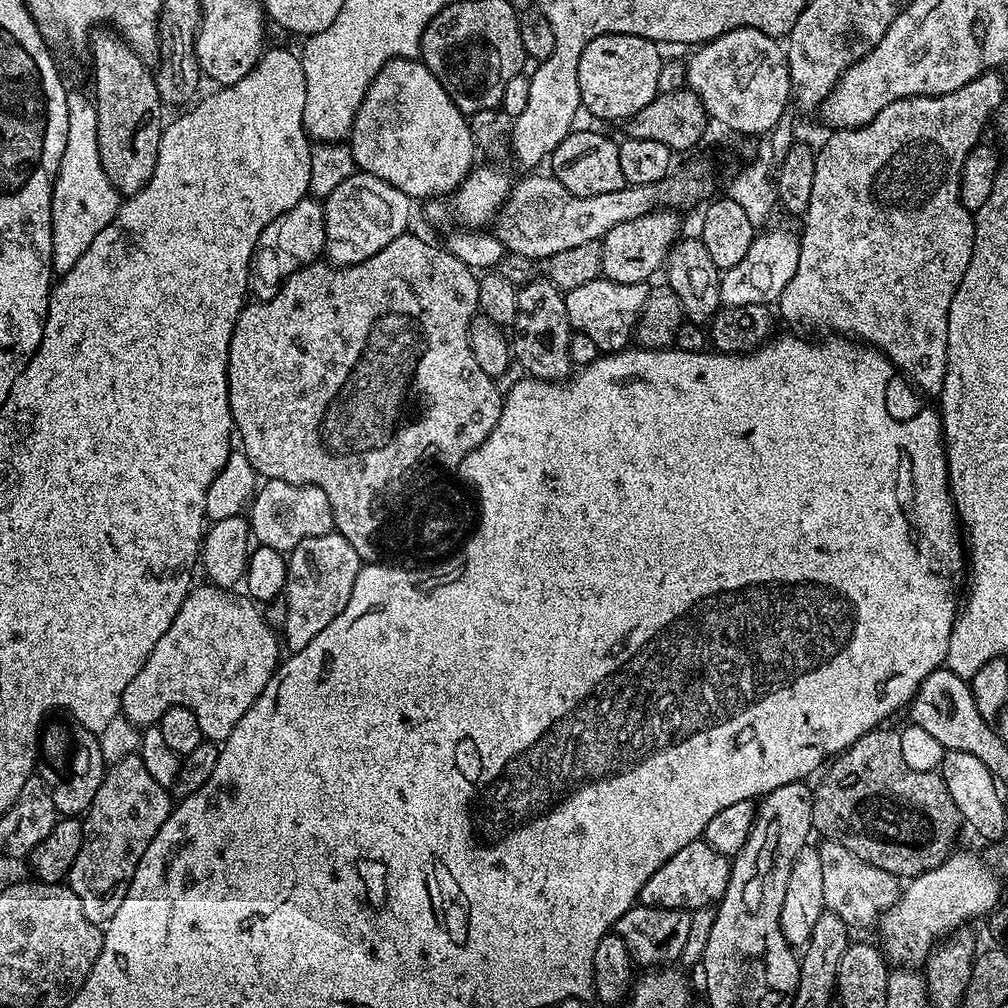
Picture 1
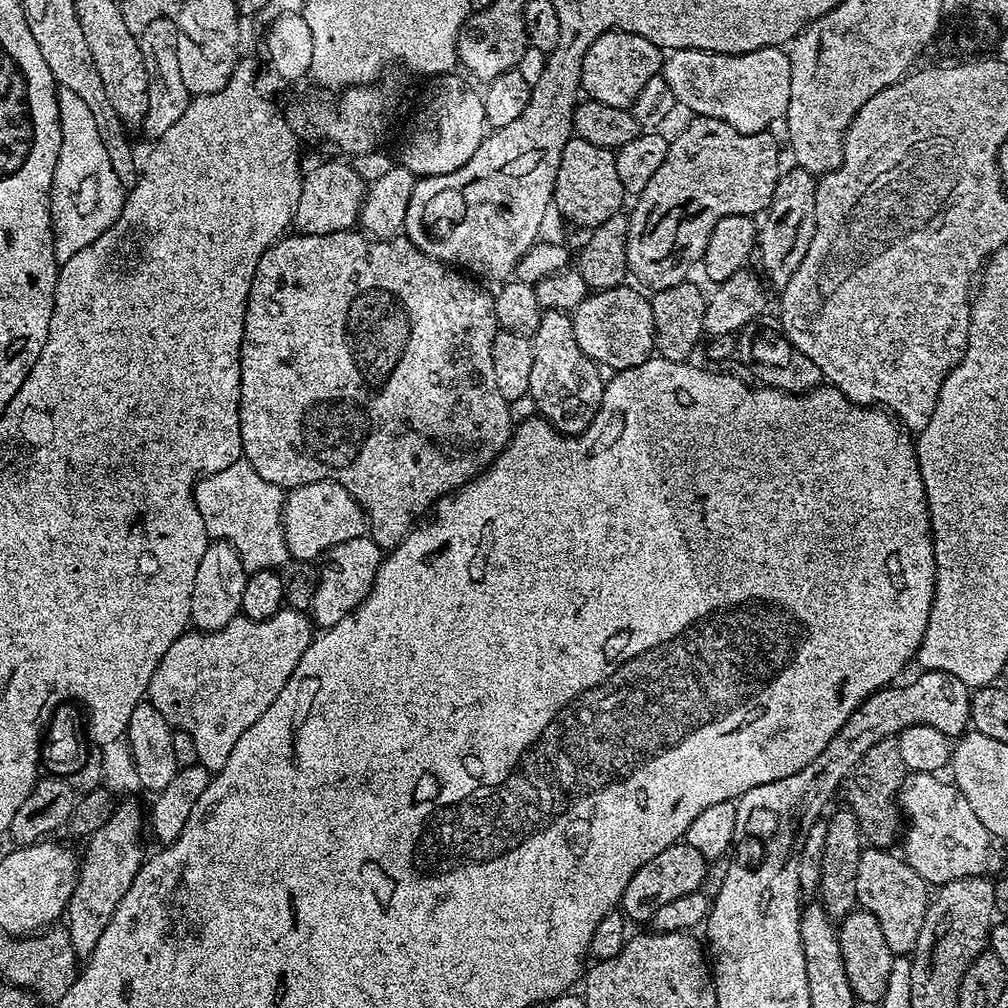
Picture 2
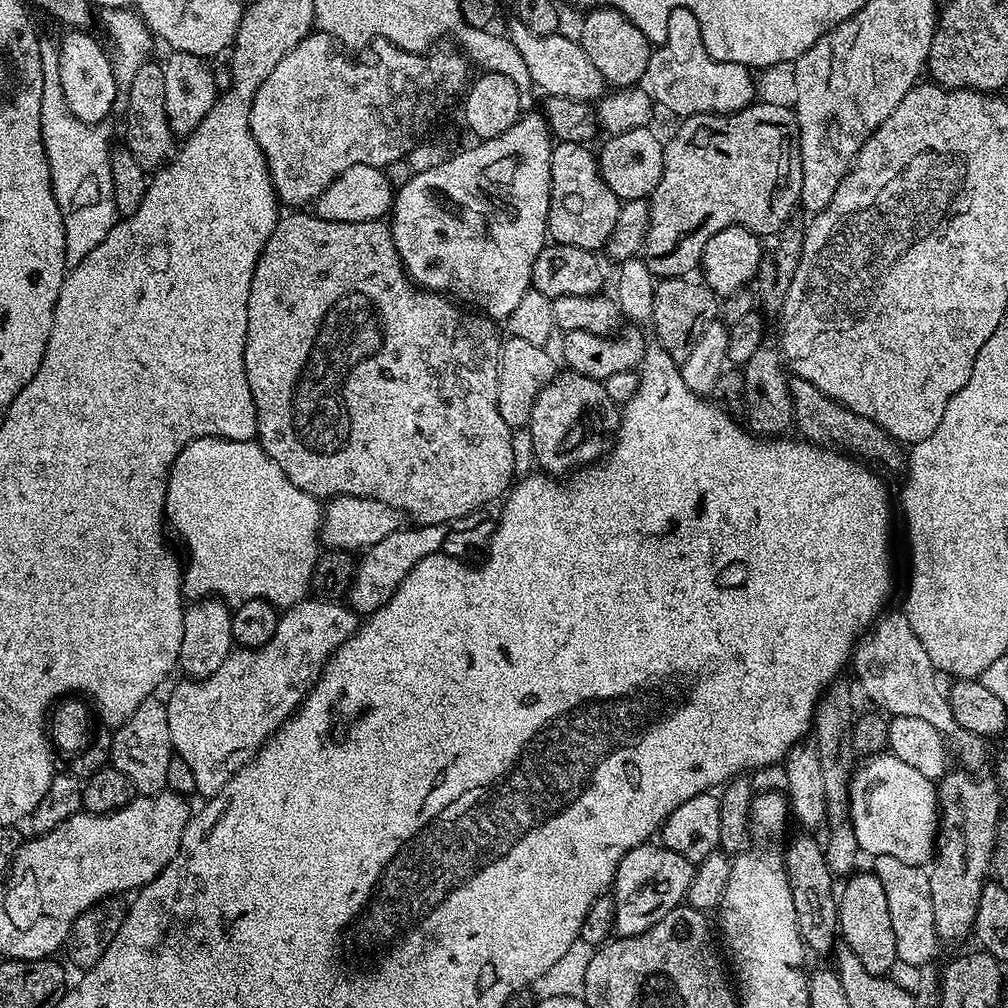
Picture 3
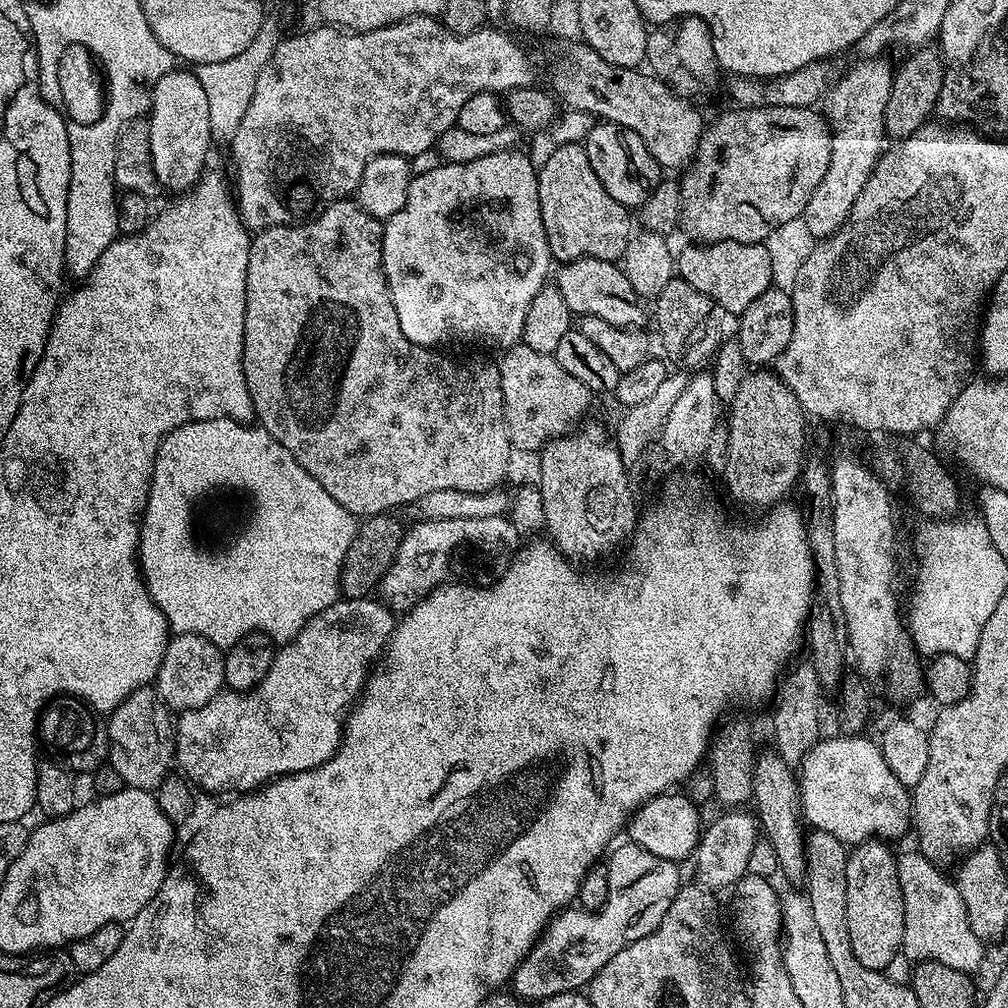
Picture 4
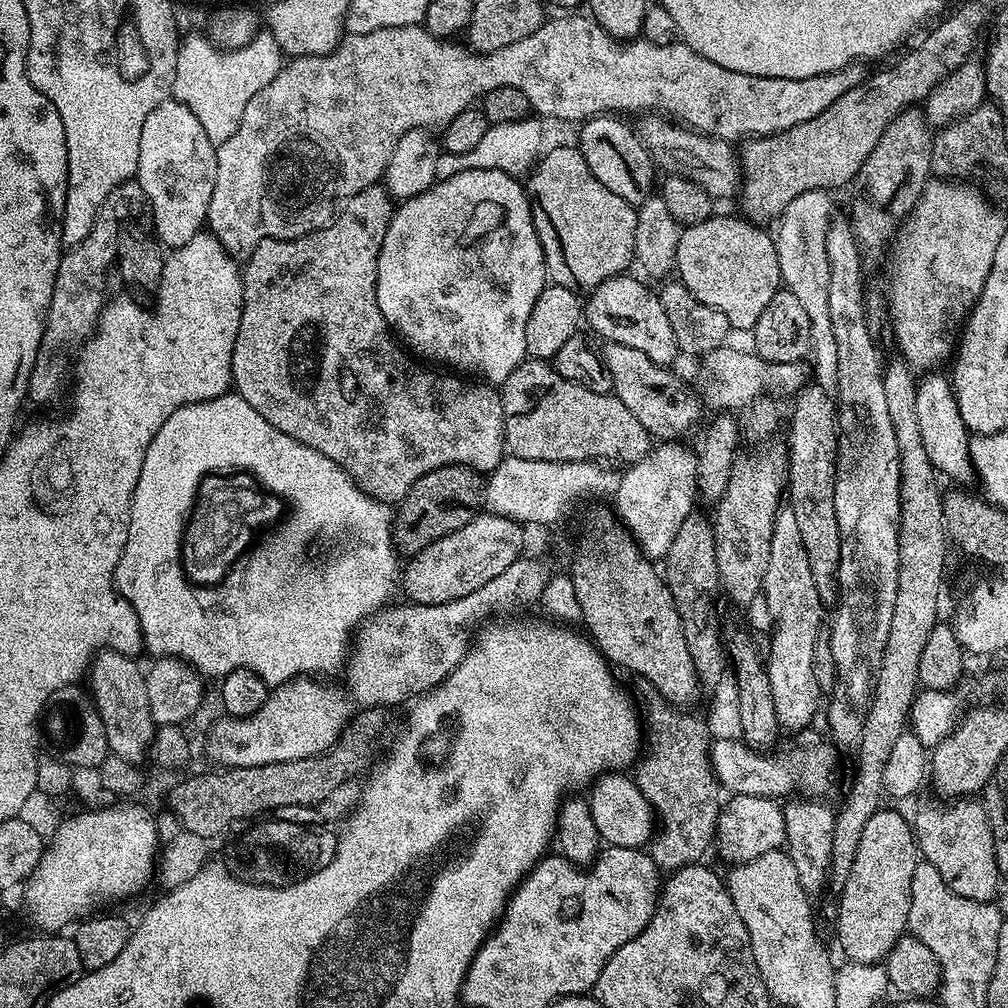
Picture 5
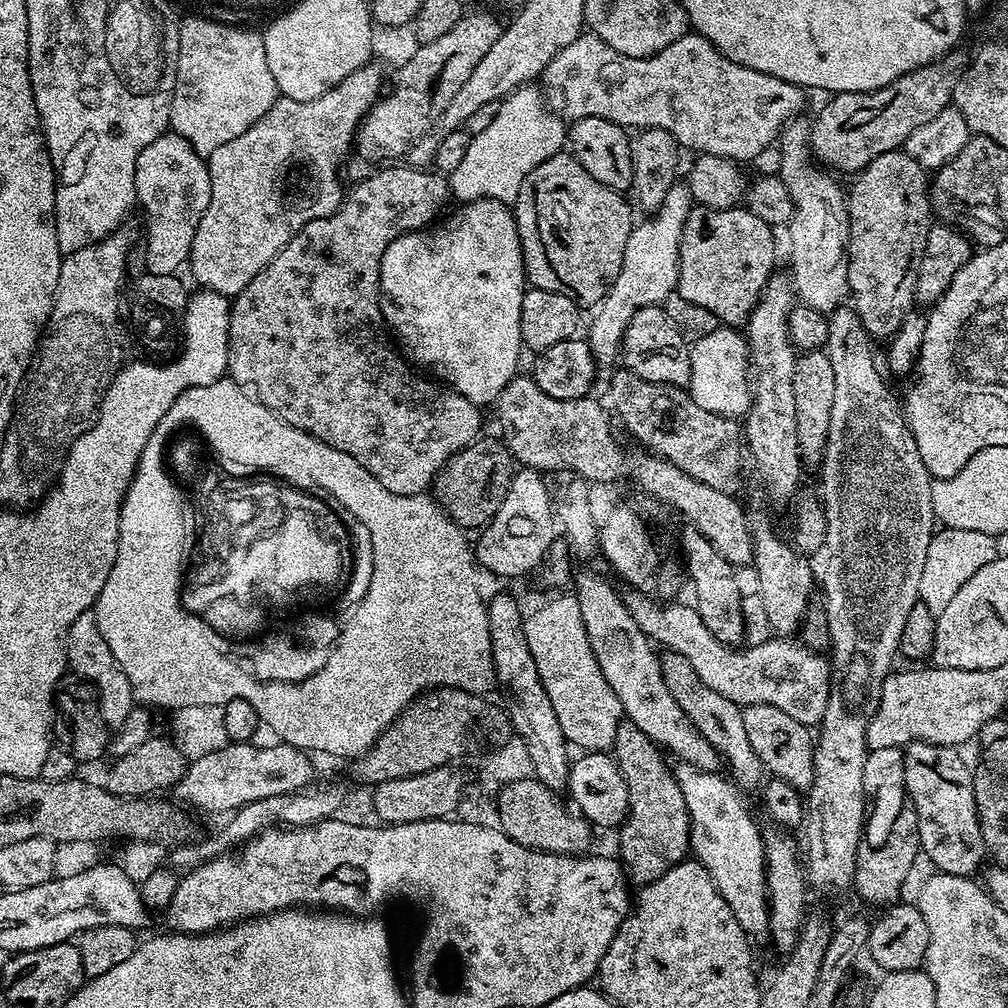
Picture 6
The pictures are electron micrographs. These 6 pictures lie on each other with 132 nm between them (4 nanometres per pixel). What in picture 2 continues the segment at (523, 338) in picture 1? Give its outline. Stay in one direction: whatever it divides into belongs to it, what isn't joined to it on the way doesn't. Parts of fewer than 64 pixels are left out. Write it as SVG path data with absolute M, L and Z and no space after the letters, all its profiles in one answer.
M541 311L538 330L534 330L530 339L532 361L528 396L536 403L536 408L540 411L537 413L559 432L585 432L602 402L606 380L600 376L601 365L582 354L578 338L574 338L572 317L567 312Z

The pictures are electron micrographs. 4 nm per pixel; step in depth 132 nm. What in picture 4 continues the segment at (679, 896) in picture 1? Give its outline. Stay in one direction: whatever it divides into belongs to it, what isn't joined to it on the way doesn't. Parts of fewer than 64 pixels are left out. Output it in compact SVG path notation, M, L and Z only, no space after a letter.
M624 842L621 848L613 847L606 860L610 894L599 912L585 912L579 906L569 906L556 913L548 922L541 937L516 967L510 981L515 995L525 1002L539 1002L563 992L580 992L587 989L593 978L630 942L646 938L666 918L670 902L680 892L681 865L674 860L658 858L642 846Z

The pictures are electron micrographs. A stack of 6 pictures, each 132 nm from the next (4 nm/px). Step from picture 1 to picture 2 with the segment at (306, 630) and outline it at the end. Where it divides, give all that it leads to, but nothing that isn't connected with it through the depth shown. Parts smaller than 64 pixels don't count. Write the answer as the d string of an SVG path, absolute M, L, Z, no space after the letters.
M368 534L351 538L323 554L324 565L318 568L316 593L310 609L310 619L317 629L333 628L342 618L346 618L348 612L353 612L368 597L380 569L381 559L382 549Z

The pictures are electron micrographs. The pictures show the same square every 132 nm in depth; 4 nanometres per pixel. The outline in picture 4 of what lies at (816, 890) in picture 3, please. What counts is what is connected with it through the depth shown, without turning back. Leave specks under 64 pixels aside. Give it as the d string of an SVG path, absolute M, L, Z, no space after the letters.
M775 750L761 751L756 757L753 778L752 800L754 815L760 825L761 833L768 836L768 844L776 855L776 864L784 871L788 880L803 881L808 875L806 862L806 821L800 809L800 785L793 769Z

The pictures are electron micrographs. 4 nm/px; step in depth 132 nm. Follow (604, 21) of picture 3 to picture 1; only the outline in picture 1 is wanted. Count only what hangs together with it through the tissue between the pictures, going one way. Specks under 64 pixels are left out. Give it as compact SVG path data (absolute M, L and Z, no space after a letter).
M606 34L594 38L582 58L578 58L578 90L583 111L600 120L629 120L642 106L658 95L658 74L662 74L665 57L655 40L638 38L634 34Z

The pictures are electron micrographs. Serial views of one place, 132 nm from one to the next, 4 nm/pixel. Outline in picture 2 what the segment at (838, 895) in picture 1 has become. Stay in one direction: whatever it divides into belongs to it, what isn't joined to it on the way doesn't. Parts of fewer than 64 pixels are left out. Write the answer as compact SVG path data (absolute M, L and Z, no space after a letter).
M865 847L860 853L858 876L856 878L856 899L863 911L878 918L890 950L898 956L908 956L915 952L922 922L928 913L930 885L908 865L899 855L891 856L891 851L883 848Z

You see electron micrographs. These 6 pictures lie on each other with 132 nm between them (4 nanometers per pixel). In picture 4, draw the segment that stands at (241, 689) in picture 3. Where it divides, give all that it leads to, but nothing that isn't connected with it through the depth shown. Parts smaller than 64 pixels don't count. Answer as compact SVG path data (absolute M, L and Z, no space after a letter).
M341 598L326 610L311 616L301 632L273 655L270 674L266 674L256 688L221 690L217 696L210 698L210 702L206 702L206 706L179 713L174 724L175 763L179 771L197 789L243 794L259 789L277 776L305 772L325 764L339 750L348 713L363 693L374 662L381 659L388 647L396 622L393 609L376 598Z

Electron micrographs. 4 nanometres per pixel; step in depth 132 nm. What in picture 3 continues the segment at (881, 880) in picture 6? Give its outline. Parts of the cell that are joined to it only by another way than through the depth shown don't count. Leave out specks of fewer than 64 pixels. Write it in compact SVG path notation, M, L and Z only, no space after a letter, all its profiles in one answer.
M863 870L847 877L838 892L840 931L843 947L852 951L854 958L875 976L888 976L896 964L896 935L892 925L890 906L886 902L886 890L878 882L875 871Z

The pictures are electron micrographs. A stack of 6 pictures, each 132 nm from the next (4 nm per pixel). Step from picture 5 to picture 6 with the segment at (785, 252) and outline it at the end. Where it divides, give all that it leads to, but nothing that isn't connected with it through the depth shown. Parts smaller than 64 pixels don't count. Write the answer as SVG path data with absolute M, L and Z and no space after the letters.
M797 118L788 121L788 125L780 132L778 141L778 149L780 148L778 177L787 186L789 196L793 200L793 216L786 225L786 231L788 231L788 260L792 263L790 279L801 305L830 314L834 309L845 303L846 293L848 292L848 197L845 189L843 187L840 189L839 182L835 180L837 177L814 163L814 156L810 151L812 120L804 119Z

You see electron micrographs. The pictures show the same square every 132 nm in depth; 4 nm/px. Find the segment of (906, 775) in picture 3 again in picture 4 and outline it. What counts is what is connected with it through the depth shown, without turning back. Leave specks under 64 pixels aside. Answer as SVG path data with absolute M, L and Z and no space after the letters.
M839 734L840 736L832 736L821 739L814 747L808 751L802 763L798 768L798 783L800 785L800 809L804 812L805 821L817 832L829 832L834 834L834 838L841 840L846 846L855 846L863 844L866 840L875 840L877 838L885 842L893 842L904 831L909 831L910 821L913 819L912 814L912 798L909 789L902 783L898 782L898 778L894 778L894 770L890 770L890 766L886 764L886 758L882 754L879 743L875 739L867 740L864 734Z

